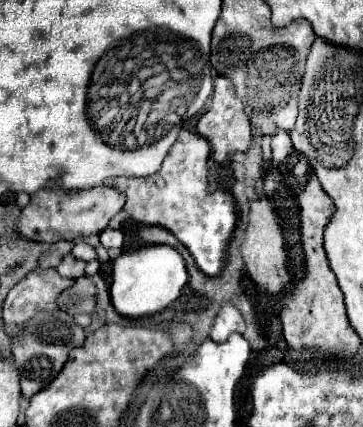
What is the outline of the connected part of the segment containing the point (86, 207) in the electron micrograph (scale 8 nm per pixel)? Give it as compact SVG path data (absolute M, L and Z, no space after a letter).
M99 185L93 189L105 189L105 191L65 193L59 189L43 189L33 193L29 205L21 213L17 231L27 239L43 243L57 243L61 239L73 241L85 235L99 235L109 225L111 217L117 215L125 205L125 195L121 191L111 191L113 187L107 185Z

